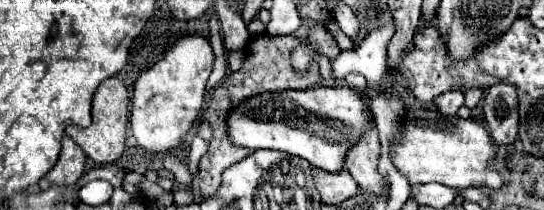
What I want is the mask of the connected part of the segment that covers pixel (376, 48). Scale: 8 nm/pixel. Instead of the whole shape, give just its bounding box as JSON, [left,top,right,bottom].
[331,25,395,93]

